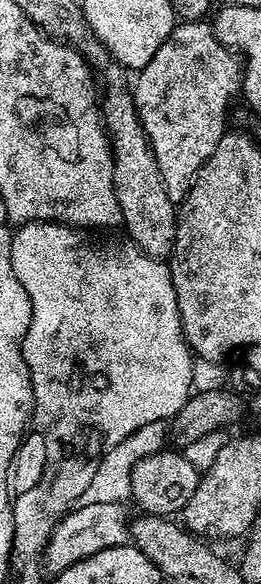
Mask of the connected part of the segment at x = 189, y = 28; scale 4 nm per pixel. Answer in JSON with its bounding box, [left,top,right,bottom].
[133,19,244,202]

